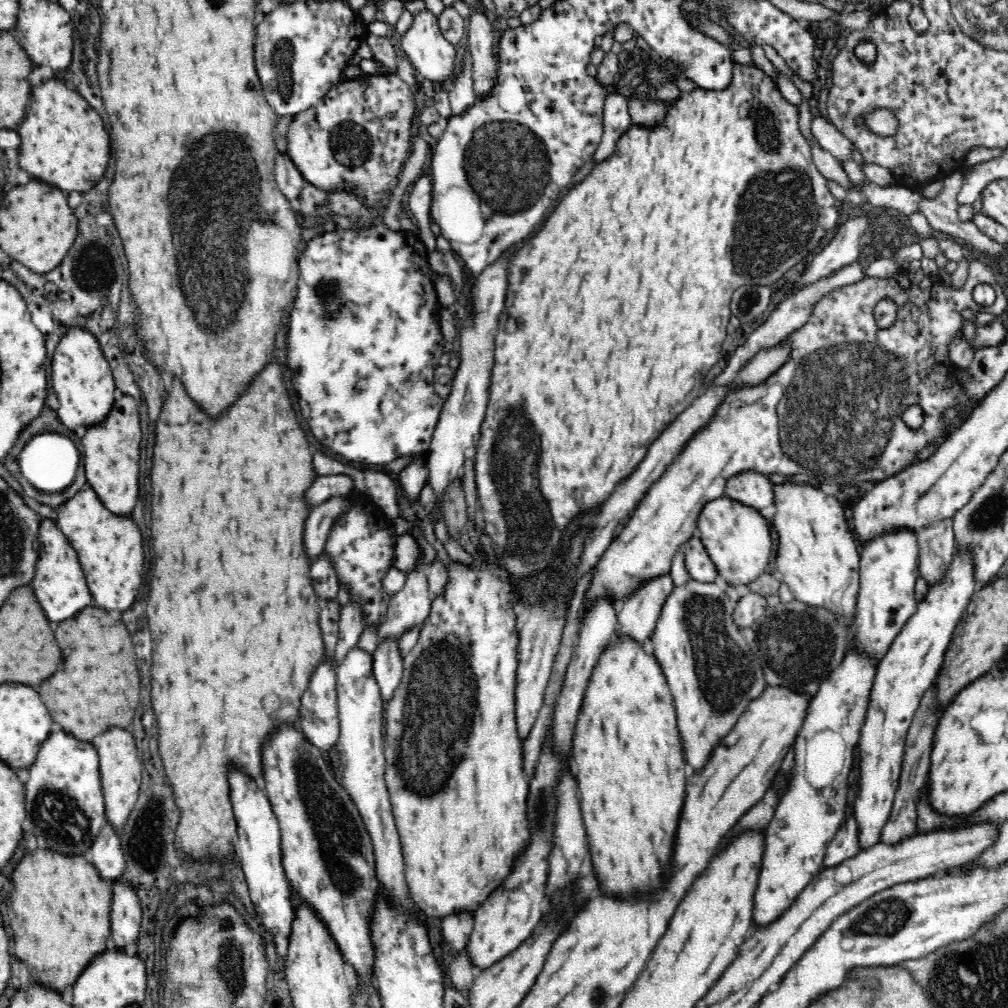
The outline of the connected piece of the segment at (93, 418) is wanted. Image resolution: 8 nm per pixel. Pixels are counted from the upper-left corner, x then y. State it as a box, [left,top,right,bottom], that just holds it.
[51,326,116,430]

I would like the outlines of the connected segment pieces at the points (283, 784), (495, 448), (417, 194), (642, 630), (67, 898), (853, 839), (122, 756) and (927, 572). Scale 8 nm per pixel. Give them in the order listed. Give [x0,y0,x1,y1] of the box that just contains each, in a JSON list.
[[260,723,380,985],[474,62,840,581],[409,174,436,248],[616,573,674,644],[8,848,110,994],[823,815,860,867],[90,726,143,830],[917,516,956,586]]

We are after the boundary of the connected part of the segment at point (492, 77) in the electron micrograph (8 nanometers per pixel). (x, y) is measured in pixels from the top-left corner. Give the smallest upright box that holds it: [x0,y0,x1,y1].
[465,8,497,99]

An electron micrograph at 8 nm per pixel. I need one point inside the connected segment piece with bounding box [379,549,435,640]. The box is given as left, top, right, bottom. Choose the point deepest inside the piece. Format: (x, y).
(409, 607)

